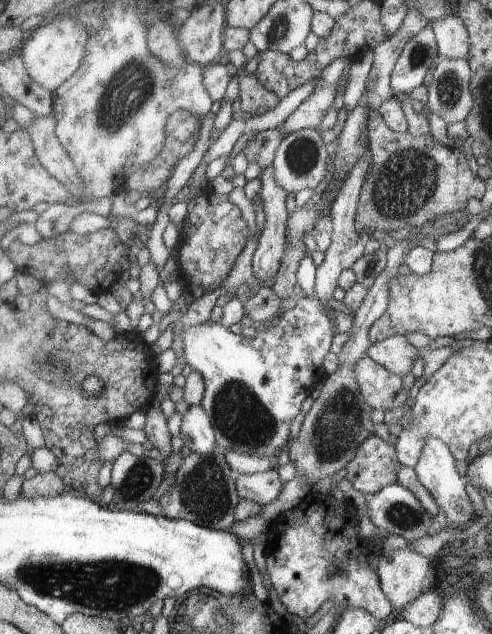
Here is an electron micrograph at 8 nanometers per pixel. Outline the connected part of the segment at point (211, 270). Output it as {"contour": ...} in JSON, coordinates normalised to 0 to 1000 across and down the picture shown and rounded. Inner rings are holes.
{"contour":[[[425,297],[411,314],[392,306],[378,319],[380,341],[366,363],[358,407],[390,448],[413,450],[431,459],[455,446],[512,369],[492,334],[467,319],[463,306],[445,306]]]}

